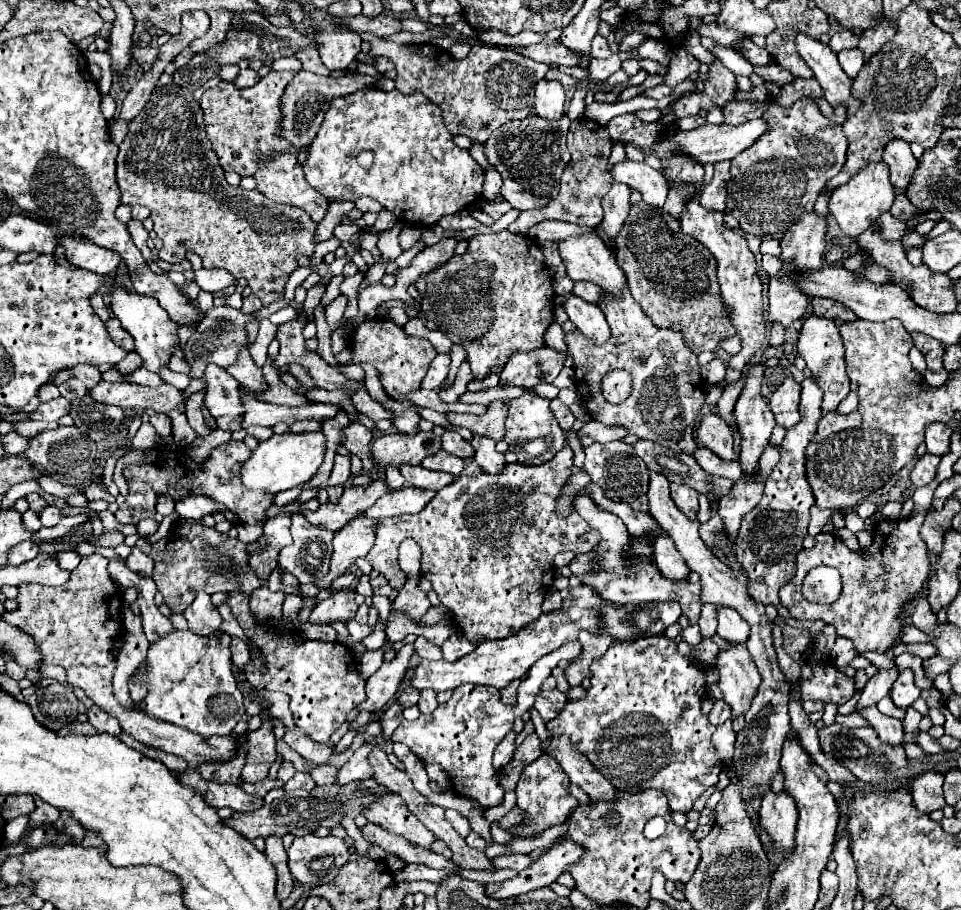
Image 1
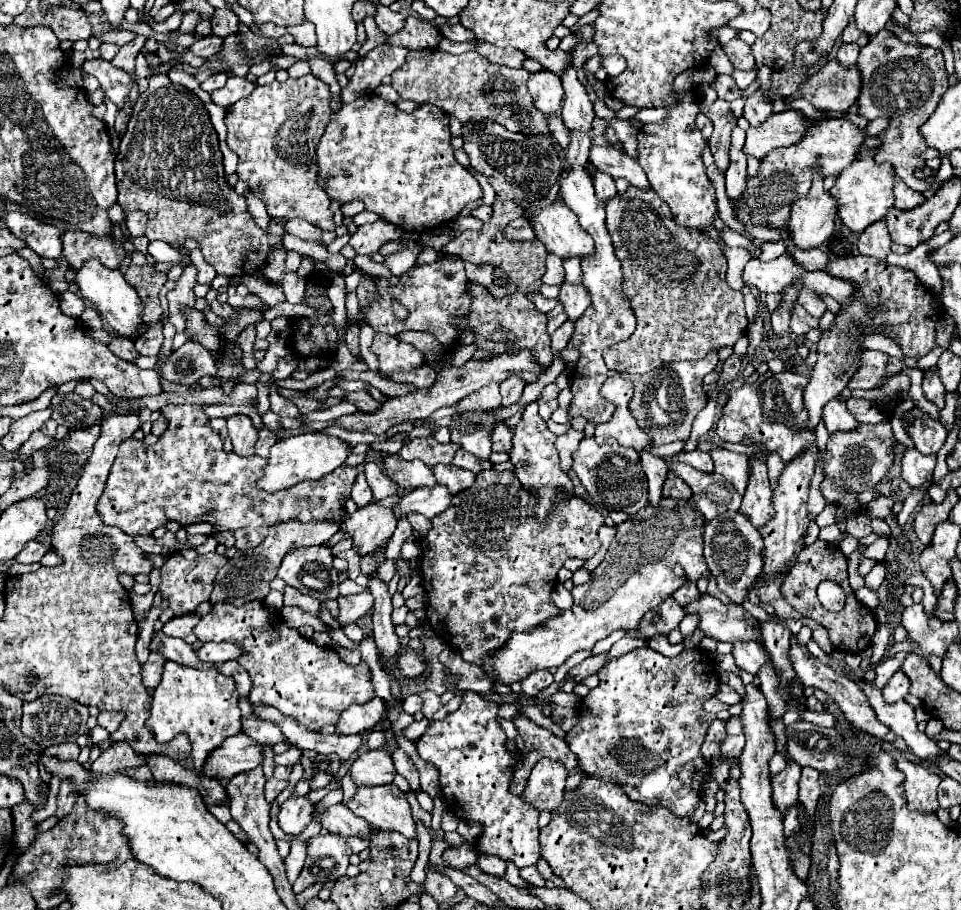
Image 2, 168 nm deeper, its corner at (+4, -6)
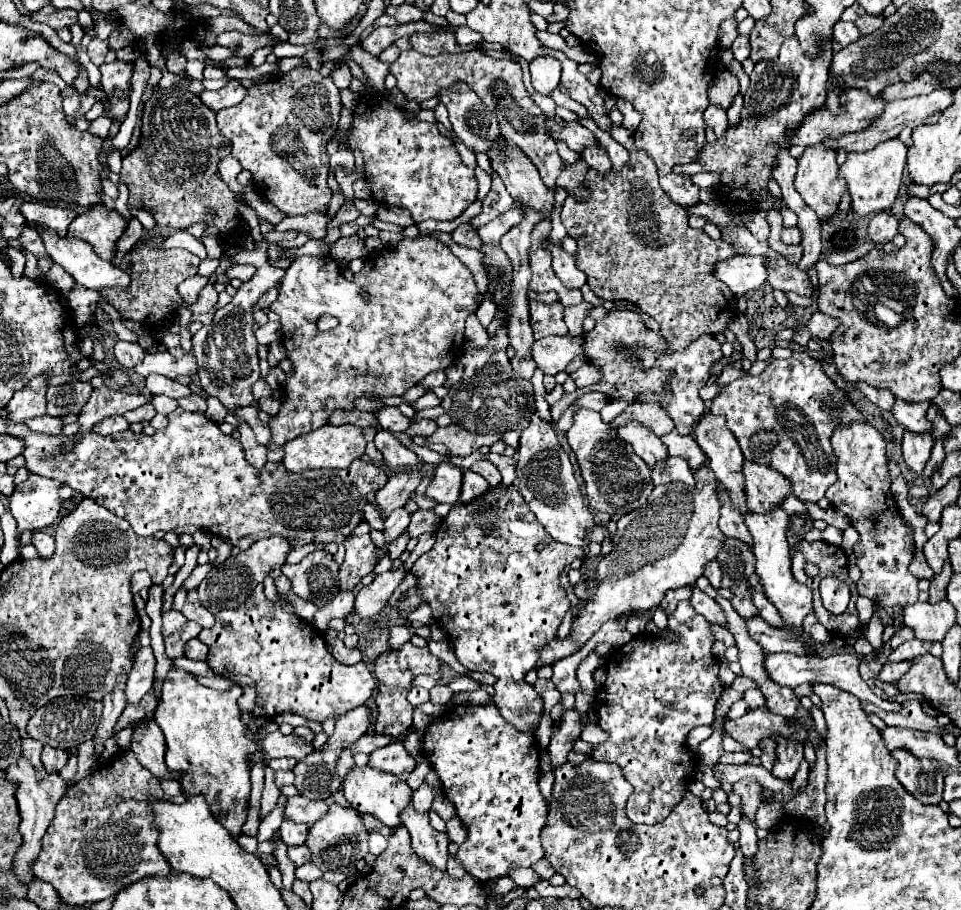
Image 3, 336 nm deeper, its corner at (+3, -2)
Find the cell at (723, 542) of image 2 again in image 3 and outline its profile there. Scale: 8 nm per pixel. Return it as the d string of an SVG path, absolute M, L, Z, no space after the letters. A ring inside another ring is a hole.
M725 537L717 561L723 571L721 587L733 591L731 605L741 617L753 617L753 613L757 613L751 599L751 585L749 585L749 577L755 573L753 547L739 539Z

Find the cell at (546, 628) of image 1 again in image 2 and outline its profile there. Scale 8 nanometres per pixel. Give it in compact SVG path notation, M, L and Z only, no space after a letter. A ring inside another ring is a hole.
M662 497L658 505L642 507L636 515L616 525L616 537L604 561L590 573L590 581L572 589L574 605L532 633L514 633L502 649L484 659L484 671L496 675L498 683L512 685L532 671L560 667L572 653L592 649L616 629L636 629L640 617L670 597L678 585L698 581L708 573L702 553L704 525L706 521L692 509L690 501ZM676 565L684 569L684 577L672 573Z

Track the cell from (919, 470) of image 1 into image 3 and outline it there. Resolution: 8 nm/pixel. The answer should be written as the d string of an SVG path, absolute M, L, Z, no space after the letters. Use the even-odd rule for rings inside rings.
M907 433L903 435L903 459L907 463L907 467L915 473L921 475L923 467L931 455L931 447L933 447L933 437L917 437L917 433Z

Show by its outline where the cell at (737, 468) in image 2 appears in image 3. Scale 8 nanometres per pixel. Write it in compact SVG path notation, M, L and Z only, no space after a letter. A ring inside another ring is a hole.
M749 459L743 461L743 477L747 507L755 513L767 513L773 505L781 505L781 499L791 491L781 473Z

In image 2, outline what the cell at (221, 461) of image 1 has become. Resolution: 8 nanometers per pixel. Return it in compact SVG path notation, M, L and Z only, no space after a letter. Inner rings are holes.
M166 405L166 431L156 445L146 447L130 437L120 443L116 469L110 471L104 495L96 511L106 525L120 527L128 535L150 535L168 521L180 525L208 521L234 533L238 549L254 549L266 537L266 529L280 521L332 521L342 523L346 517L346 499L350 499L358 469L342 465L320 481L302 481L280 493L264 493L256 481L264 473L266 459L238 457L222 449L218 431L208 427L210 417L200 405ZM172 411L174 417L166 413Z

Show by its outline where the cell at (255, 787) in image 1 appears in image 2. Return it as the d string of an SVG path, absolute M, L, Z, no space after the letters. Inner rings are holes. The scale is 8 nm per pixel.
M268 779L268 781L266 781L266 801L274 801L286 787L288 787L288 781Z

